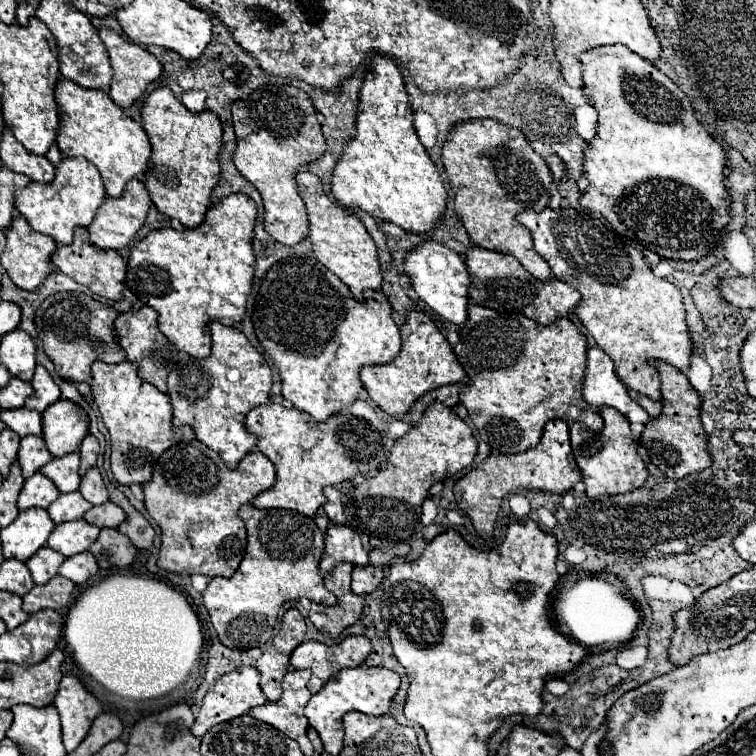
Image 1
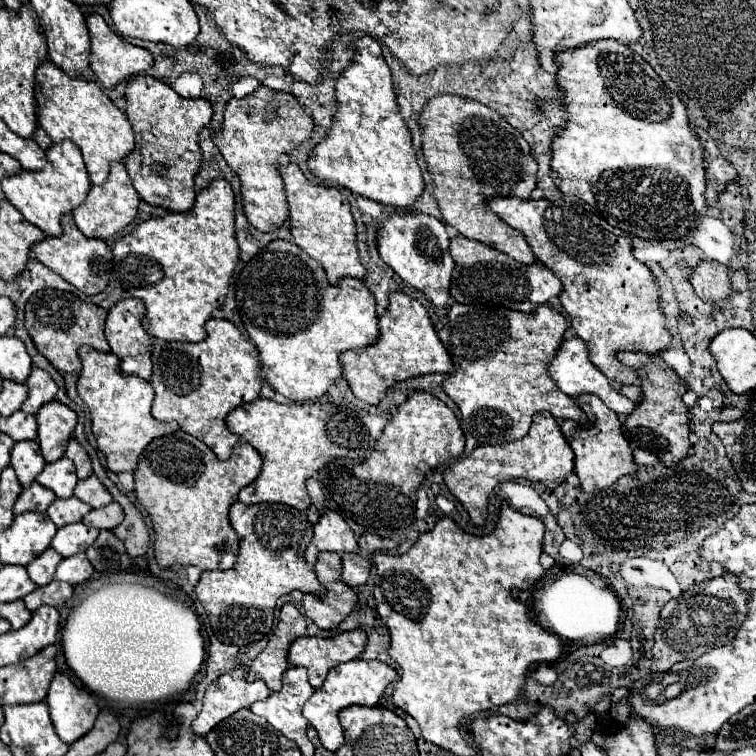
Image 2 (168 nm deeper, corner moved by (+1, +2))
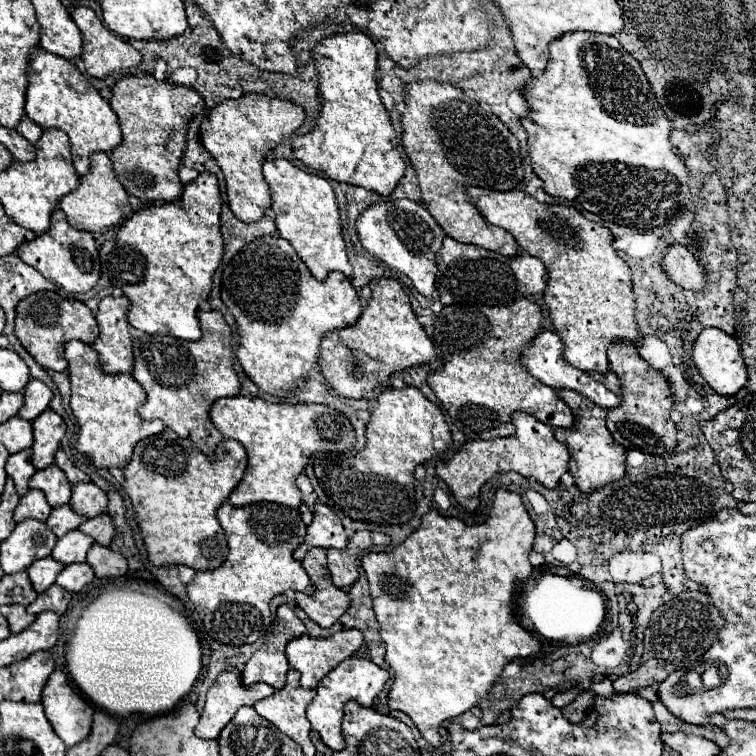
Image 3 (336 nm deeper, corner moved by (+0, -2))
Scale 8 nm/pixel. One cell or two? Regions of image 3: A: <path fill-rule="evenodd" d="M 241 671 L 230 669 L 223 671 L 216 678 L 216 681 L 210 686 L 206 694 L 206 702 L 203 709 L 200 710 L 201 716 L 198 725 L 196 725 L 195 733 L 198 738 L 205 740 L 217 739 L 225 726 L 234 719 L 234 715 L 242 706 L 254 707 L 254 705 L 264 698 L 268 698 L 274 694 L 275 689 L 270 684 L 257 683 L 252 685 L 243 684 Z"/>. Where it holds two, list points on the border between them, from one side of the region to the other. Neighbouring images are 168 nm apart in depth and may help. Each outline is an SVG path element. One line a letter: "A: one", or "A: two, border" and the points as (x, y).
A: one

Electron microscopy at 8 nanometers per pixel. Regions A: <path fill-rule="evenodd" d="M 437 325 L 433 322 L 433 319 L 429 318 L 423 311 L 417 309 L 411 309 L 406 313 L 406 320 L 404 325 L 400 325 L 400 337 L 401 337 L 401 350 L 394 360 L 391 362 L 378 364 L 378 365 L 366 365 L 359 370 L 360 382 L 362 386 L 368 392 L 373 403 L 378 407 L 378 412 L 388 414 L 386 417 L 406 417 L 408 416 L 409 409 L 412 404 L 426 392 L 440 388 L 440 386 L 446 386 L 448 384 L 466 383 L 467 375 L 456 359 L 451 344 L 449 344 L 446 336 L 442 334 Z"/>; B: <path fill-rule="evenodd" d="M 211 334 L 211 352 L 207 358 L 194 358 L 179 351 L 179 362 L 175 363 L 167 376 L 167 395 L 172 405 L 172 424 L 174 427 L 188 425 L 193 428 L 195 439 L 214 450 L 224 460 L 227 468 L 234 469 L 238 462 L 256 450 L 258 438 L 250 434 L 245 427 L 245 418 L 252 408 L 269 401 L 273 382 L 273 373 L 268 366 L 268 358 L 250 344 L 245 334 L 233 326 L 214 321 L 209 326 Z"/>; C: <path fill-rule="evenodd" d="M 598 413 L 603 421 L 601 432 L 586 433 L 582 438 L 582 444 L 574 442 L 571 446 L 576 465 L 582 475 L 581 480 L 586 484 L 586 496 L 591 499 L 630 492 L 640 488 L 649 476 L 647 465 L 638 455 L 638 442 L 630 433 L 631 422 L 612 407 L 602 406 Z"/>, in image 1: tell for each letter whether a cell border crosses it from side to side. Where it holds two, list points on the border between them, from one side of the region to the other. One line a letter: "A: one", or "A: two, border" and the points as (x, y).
A: one
B: one
C: one

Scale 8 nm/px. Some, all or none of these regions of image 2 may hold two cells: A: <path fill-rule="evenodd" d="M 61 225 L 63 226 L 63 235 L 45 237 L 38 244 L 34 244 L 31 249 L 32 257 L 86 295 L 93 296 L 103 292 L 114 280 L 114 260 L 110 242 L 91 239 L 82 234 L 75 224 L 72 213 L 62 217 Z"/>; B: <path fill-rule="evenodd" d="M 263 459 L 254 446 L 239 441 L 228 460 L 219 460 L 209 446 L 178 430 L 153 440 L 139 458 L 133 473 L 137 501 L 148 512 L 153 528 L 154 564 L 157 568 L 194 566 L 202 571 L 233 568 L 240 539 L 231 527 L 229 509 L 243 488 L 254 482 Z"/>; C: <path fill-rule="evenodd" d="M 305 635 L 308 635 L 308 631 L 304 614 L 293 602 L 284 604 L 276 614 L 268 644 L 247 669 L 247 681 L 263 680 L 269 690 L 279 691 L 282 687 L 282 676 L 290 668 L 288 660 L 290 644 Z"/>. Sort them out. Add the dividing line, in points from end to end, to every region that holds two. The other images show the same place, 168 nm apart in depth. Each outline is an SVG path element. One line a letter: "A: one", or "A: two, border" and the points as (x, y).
A: one
B: one
C: one

